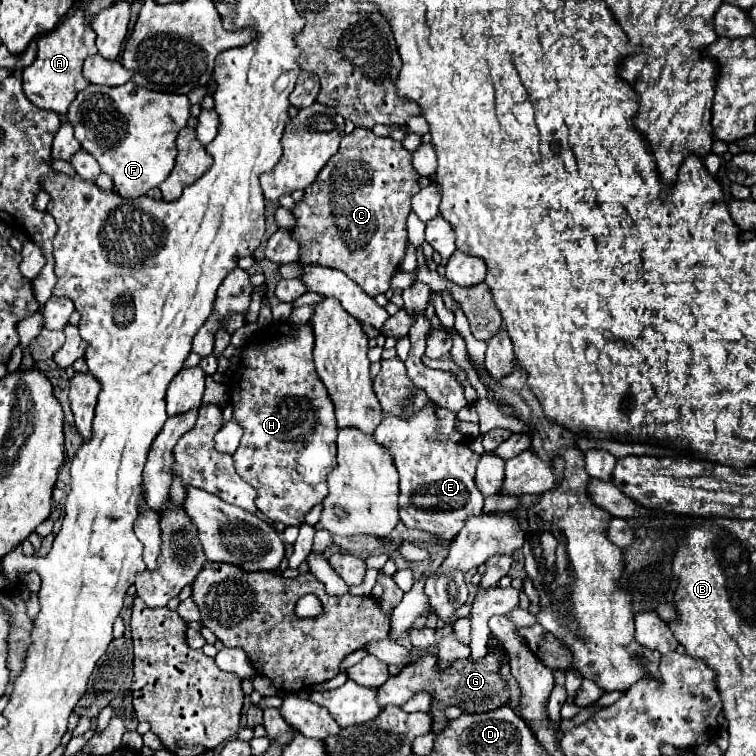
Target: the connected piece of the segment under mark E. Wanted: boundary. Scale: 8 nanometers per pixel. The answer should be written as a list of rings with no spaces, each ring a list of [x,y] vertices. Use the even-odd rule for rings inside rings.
[[[429,403],[411,419],[383,413],[383,421],[373,435],[375,441],[391,453],[399,471],[401,521],[405,527],[431,533],[441,545],[449,545],[463,527],[463,521],[479,515],[483,509],[483,495],[473,481],[479,455],[473,453],[453,429],[455,419],[457,415],[453,411]]]

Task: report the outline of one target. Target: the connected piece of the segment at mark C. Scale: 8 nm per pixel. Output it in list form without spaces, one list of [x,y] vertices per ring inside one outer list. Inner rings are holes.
[[[355,129],[345,135],[339,151],[327,161],[315,181],[305,189],[305,197],[297,201],[291,211],[297,221],[291,235],[301,247],[299,263],[339,269],[361,285],[361,289],[371,297],[385,293],[407,251],[405,223],[411,213],[411,197],[421,189],[417,179],[419,175],[411,165],[411,151],[403,149],[401,141],[393,141],[391,137],[375,137],[367,129]]]

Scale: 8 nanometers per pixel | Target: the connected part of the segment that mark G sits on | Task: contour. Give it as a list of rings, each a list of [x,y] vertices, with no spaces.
[[[489,637],[487,643],[487,655],[471,661],[471,659],[463,659],[463,661],[455,661],[455,665],[449,665],[447,669],[439,669],[437,661],[439,657],[435,653],[423,653],[421,657],[417,657],[413,663],[405,665],[403,671],[395,677],[389,677],[387,683],[383,683],[379,687],[379,705],[403,705],[407,699],[411,699],[415,693],[419,693],[421,689],[427,691],[433,701],[445,705],[445,707],[461,707],[465,713],[489,713],[491,709],[499,709],[499,705],[507,705],[511,695],[509,695],[509,687],[507,683],[501,679],[499,675],[499,667],[503,663],[503,659],[507,657],[507,651],[503,649],[499,637]]]

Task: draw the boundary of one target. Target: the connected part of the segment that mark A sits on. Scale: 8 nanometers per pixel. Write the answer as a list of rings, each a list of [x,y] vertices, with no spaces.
[[[75,9],[75,13],[69,19],[65,19],[61,25],[57,25],[57,29],[53,29],[51,33],[39,39],[39,51],[33,65],[23,69],[25,97],[35,107],[55,111],[57,115],[63,117],[71,101],[75,101],[77,93],[89,85],[89,81],[85,81],[85,77],[81,75],[81,67],[83,61],[95,53],[97,53],[95,33],[85,25],[83,9]]]

